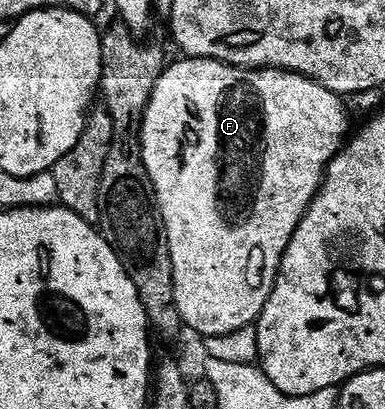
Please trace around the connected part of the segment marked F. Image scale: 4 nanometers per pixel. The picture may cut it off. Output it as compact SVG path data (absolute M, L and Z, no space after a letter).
M182 57L180 61L170 61L159 76L159 84L155 84L155 92L152 93L144 124L141 126L141 155L157 197L157 205L161 208L167 244L171 248L175 304L179 308L179 316L188 329L190 326L195 333L201 334L202 339L206 339L239 332L239 328L252 326L261 317L273 291L287 244L291 244L295 228L299 228L303 216L313 202L313 197L320 190L321 183L325 180L325 170L350 137L351 126L349 130L346 99L301 74L292 74L290 70L245 70L242 66L229 66L225 62L210 58Z

